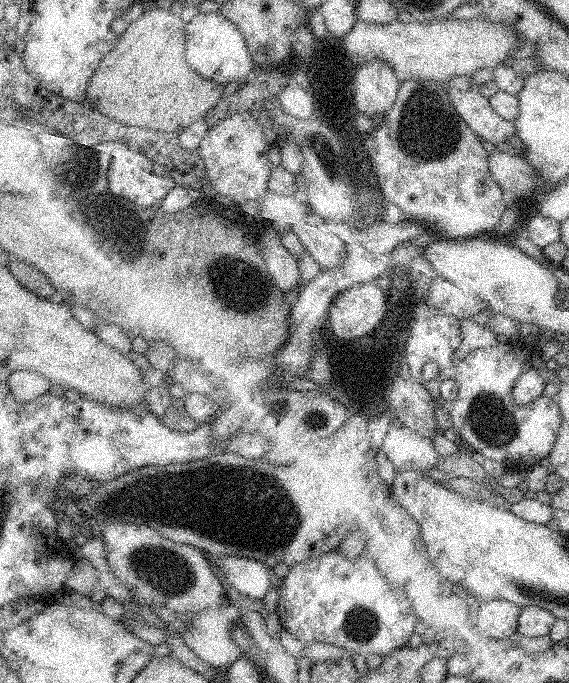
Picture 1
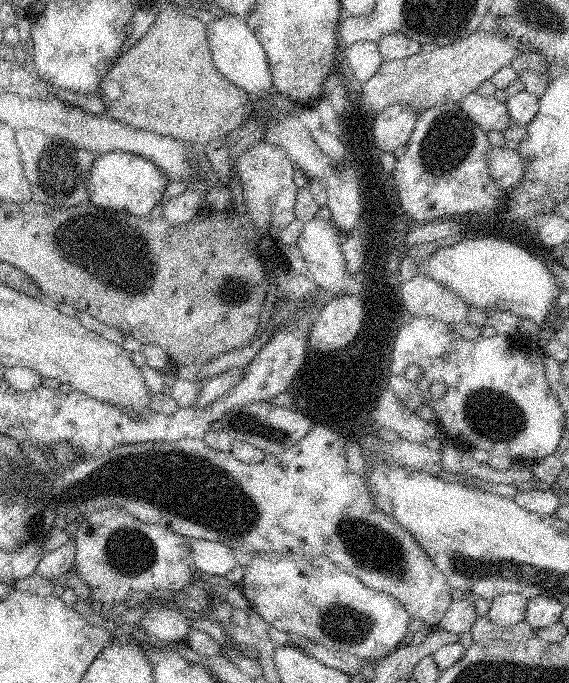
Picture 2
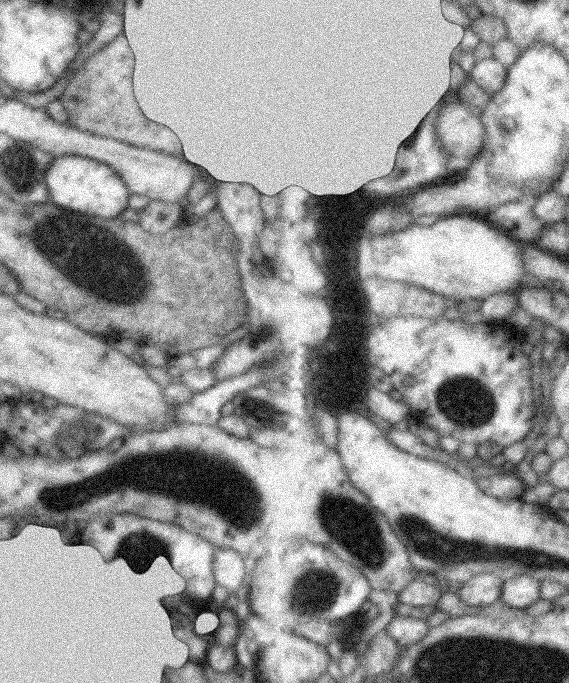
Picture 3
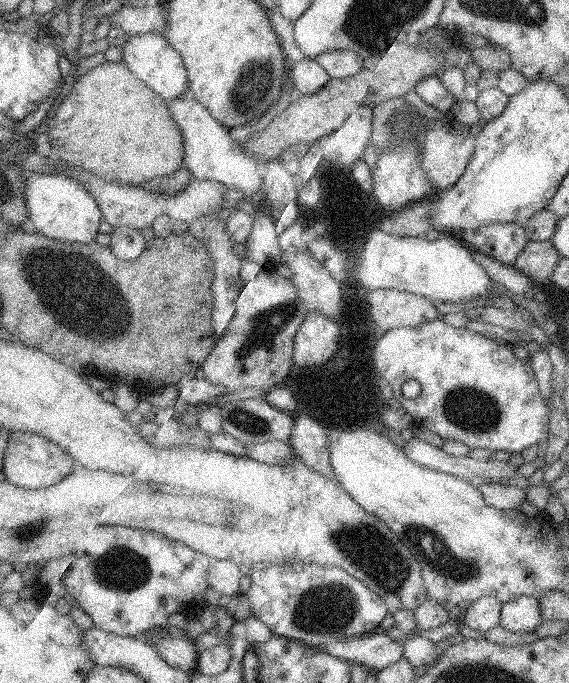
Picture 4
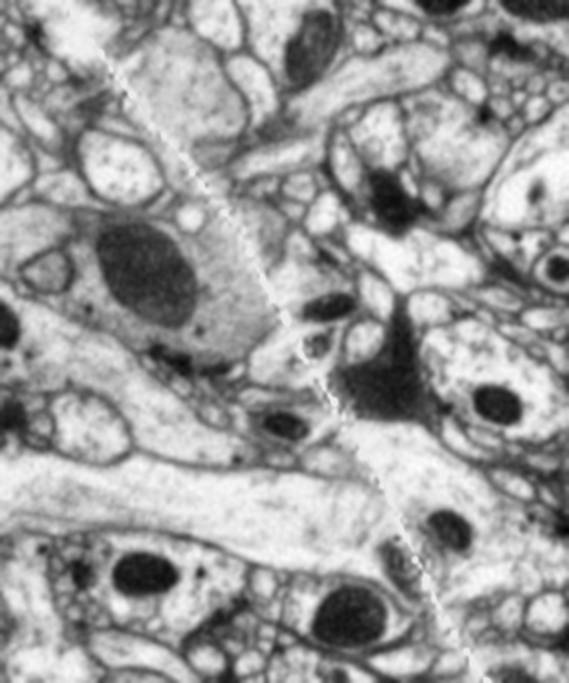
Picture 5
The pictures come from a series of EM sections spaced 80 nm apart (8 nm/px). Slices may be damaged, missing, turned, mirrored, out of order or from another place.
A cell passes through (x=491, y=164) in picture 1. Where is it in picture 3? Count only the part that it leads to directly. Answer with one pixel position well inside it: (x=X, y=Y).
(x=460, y=133)

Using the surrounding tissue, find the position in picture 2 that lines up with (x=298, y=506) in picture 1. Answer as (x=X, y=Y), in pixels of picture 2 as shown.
(x=251, y=497)

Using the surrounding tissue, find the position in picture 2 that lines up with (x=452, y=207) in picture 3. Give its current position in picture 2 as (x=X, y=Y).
(x=480, y=225)

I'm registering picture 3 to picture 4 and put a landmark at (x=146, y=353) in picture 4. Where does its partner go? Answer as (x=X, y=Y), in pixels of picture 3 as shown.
(x=182, y=320)

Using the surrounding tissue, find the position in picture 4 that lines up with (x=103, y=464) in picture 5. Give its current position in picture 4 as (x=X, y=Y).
(x=55, y=490)

